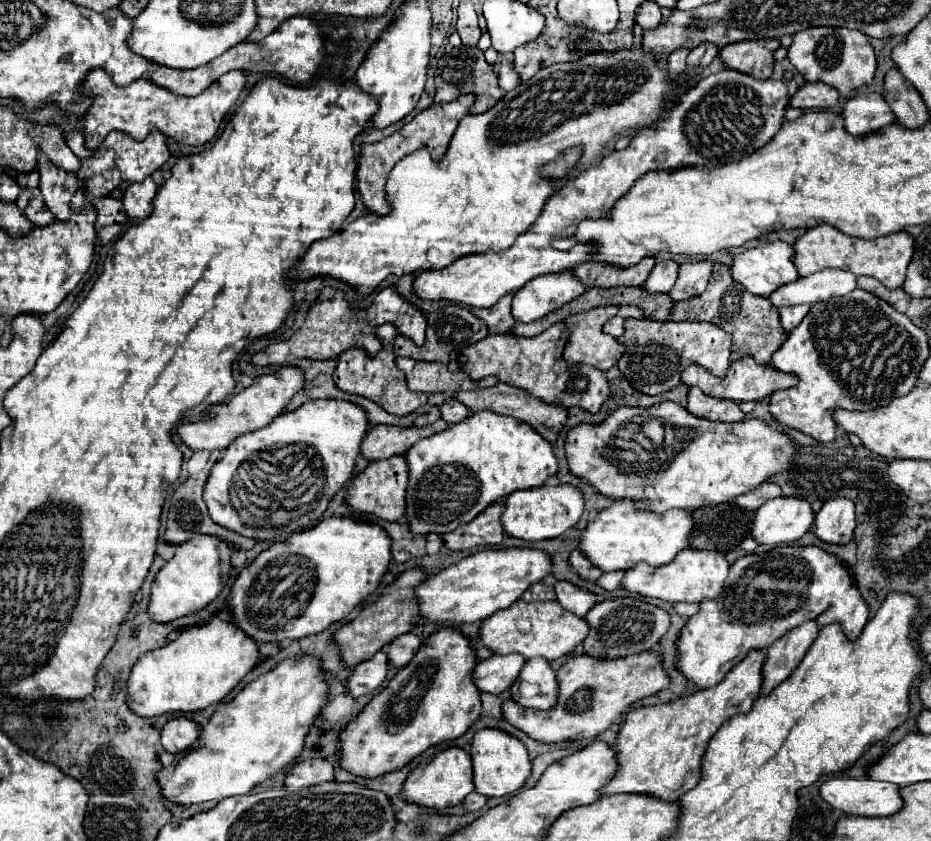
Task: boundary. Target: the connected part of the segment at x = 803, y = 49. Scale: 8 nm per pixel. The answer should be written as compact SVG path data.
M816 26L794 34L794 42L788 48L788 60L796 66L808 82L824 82L834 86L842 96L852 94L856 88L872 84L876 74L876 52L866 34L848 28Z

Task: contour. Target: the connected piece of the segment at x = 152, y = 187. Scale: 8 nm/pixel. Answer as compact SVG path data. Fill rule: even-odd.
M146 178L144 182L130 184L124 192L124 198L122 198L126 214L130 218L140 218L140 220L148 218L152 214L152 208L154 208L152 200L156 196L156 190L158 190L158 186L152 178Z

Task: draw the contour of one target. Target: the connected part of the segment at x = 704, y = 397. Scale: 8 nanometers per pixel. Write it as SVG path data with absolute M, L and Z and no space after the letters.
M698 386L688 390L688 404L686 410L698 418L708 418L716 422L740 422L744 418L744 412L738 408L736 402L722 400L722 398L710 398L708 394L702 394Z

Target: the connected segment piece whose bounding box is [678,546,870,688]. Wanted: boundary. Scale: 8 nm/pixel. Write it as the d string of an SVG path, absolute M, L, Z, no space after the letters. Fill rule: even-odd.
M778 546L764 554L748 554L732 564L722 594L716 600L704 600L700 604L700 612L692 616L682 628L678 638L678 670L698 688L716 686L732 666L746 658L750 650L768 648L784 632L808 620L818 620L820 624L840 622L848 638L858 638L864 624L868 622L868 616L868 604L864 602L850 568L842 564L834 554L818 546ZM826 610L830 610L828 618L818 618Z

